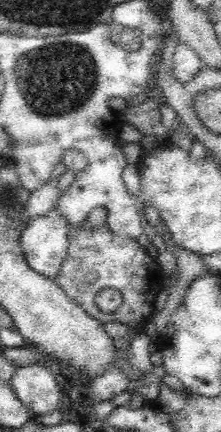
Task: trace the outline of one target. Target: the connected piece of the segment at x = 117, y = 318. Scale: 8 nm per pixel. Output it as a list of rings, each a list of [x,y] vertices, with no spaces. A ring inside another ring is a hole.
[[[82,223],[71,226],[68,253],[55,281],[66,296],[90,317],[103,324],[112,322],[138,328],[155,314],[154,302],[158,293],[165,288],[164,275],[156,259],[151,259],[133,238],[110,231],[108,223],[93,227],[86,227]],[[107,287],[117,289],[123,295],[121,306],[109,314],[100,310],[94,301],[98,291]]]

